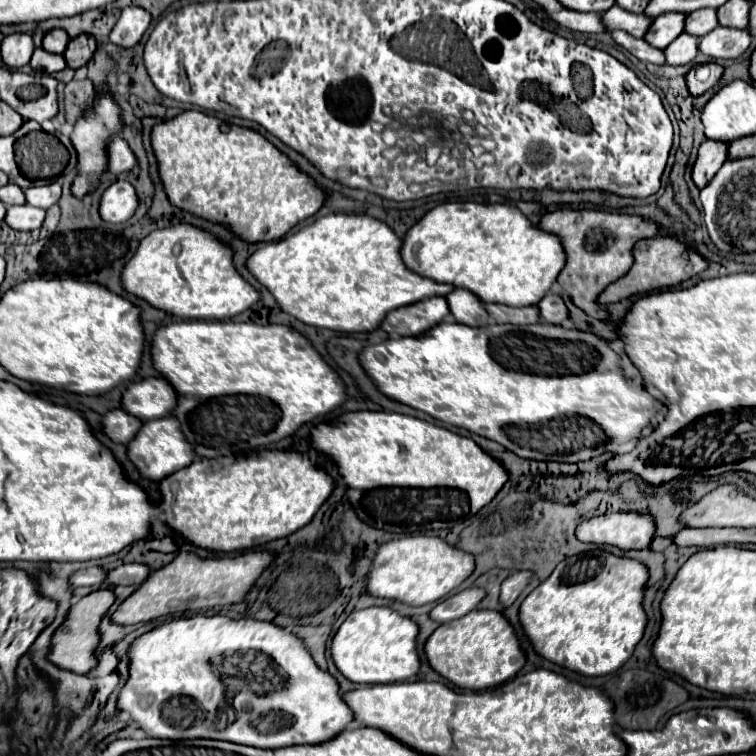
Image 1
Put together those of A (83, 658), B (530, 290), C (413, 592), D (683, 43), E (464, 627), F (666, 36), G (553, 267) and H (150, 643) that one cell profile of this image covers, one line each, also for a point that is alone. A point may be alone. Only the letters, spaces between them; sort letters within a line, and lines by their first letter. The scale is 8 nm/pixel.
A
B G
C
D
E
F
H

